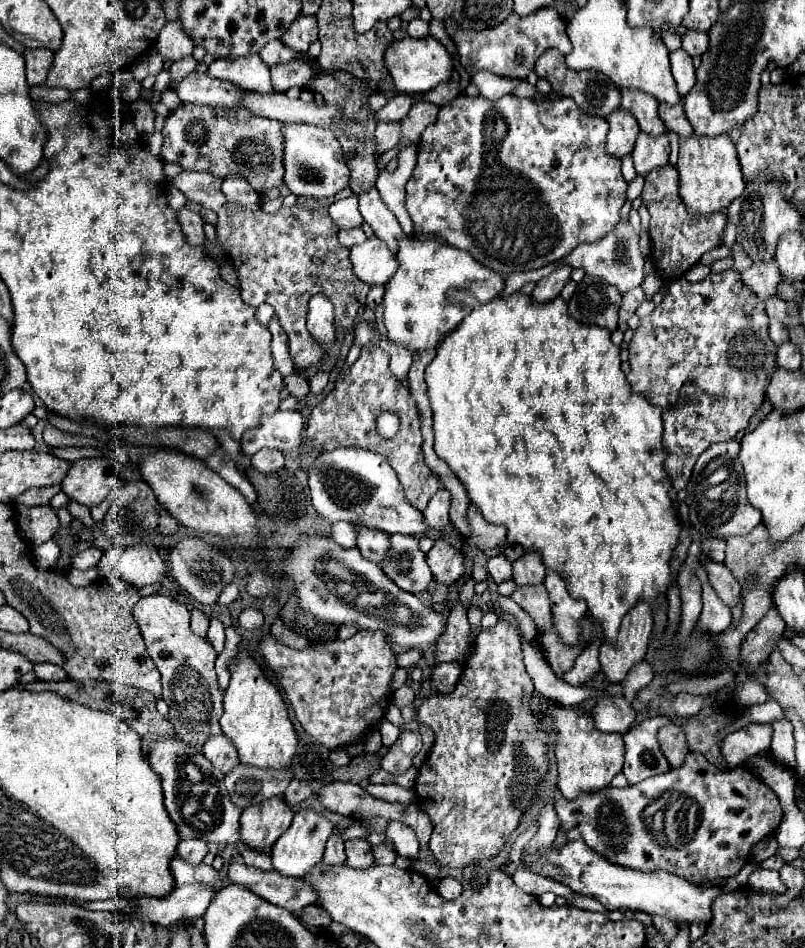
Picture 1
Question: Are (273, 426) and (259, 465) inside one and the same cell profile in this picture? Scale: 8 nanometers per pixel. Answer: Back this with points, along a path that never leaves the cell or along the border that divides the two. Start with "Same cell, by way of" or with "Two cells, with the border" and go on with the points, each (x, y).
Two cells, with the border (252, 457), (252, 455), (255, 455), (256, 453), (259, 453), (261, 450), (264, 449), (276, 449), (276, 451), (281, 451), (283, 454), (285, 454)

